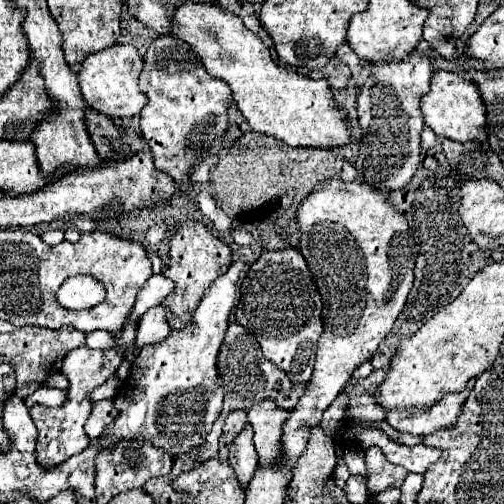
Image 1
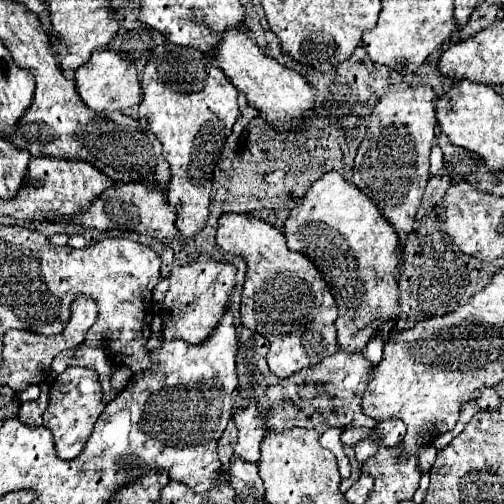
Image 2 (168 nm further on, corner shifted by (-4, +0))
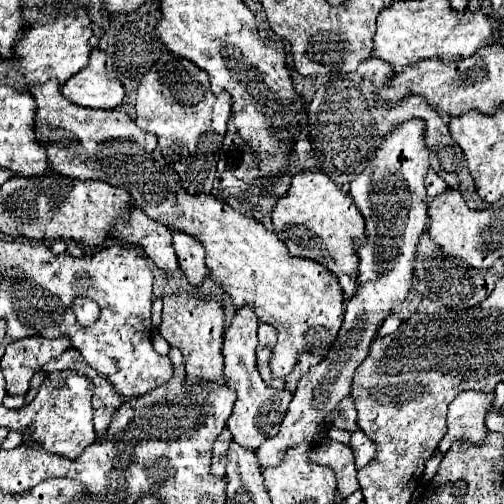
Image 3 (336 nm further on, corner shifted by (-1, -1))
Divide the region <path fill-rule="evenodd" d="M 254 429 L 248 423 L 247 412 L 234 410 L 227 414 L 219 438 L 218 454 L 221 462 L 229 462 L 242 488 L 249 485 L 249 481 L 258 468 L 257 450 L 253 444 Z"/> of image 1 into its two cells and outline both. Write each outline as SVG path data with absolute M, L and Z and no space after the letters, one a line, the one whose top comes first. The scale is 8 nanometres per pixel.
M234 410L227 414L222 427L222 435L221 438L219 438L218 454L216 455L216 458L219 458L221 462L228 462L231 442L241 433L246 423L248 423L248 417L245 411Z
M249 423L243 427L243 430L229 447L228 462L242 488L249 485L249 481L258 468L257 450L253 444L254 429Z

